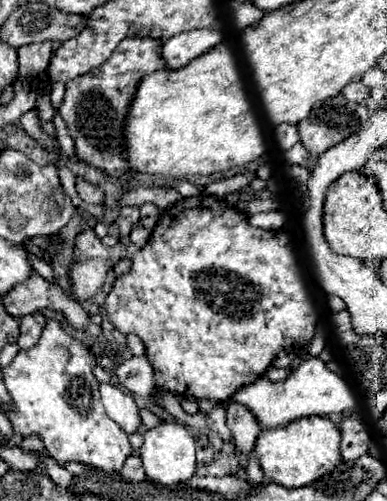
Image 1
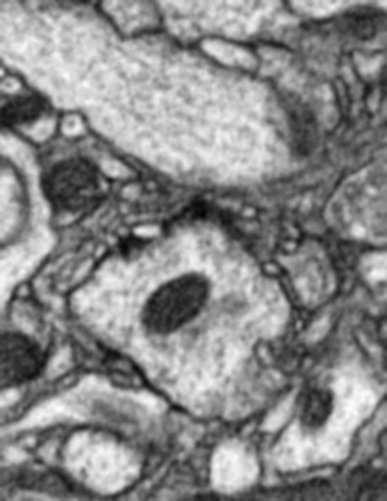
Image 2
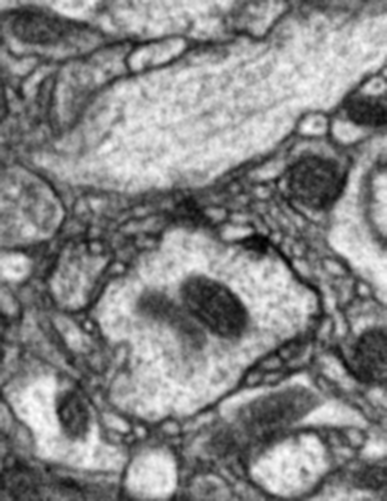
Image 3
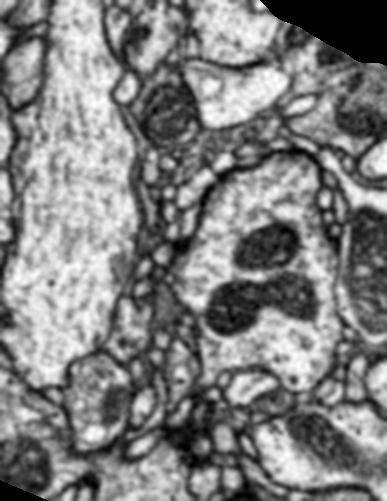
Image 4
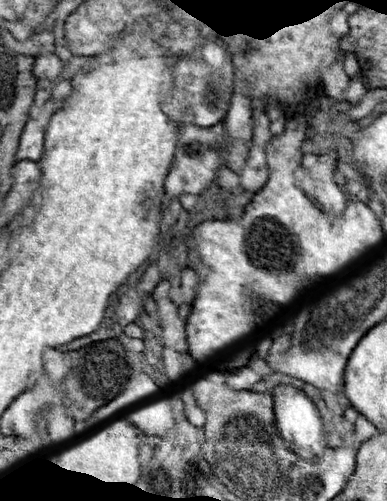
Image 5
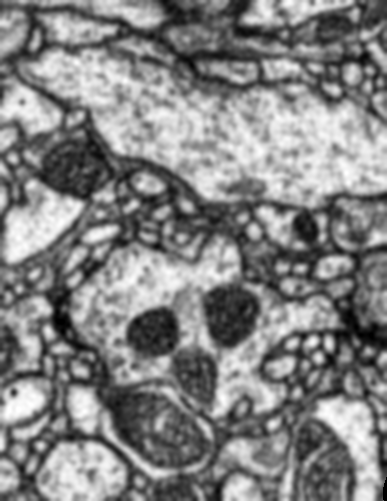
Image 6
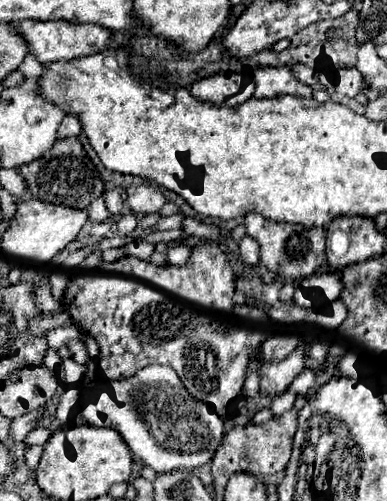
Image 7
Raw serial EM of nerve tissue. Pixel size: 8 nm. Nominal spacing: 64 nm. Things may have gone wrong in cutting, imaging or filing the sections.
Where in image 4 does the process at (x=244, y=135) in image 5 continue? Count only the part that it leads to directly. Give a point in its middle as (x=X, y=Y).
(x=142, y=406)

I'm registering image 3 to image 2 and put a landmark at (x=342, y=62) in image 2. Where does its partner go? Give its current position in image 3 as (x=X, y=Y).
(x=44, y=62)

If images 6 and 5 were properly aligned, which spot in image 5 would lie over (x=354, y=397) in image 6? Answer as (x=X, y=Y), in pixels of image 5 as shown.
(x=372, y=130)

